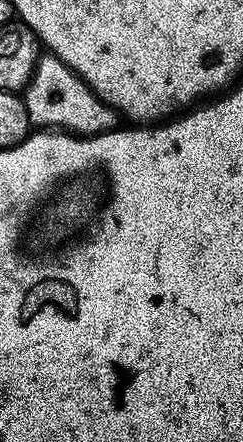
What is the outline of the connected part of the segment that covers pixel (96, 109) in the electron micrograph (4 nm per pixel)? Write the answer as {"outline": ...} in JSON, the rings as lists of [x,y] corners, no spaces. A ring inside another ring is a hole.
{"outline":[[[42,55],[30,84],[24,90],[27,113],[31,126],[46,131],[65,131],[83,137],[93,137],[96,133],[109,133],[119,124],[119,114],[105,105],[99,97],[58,57]]]}

